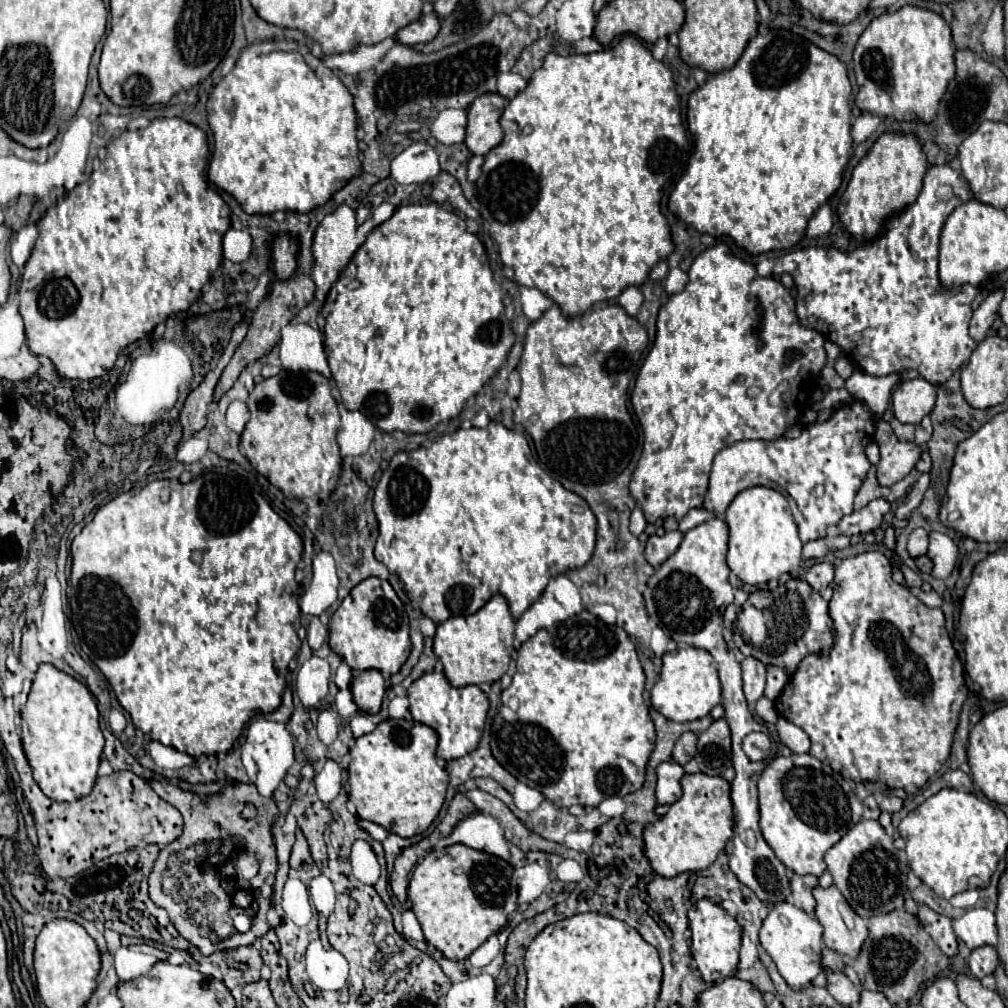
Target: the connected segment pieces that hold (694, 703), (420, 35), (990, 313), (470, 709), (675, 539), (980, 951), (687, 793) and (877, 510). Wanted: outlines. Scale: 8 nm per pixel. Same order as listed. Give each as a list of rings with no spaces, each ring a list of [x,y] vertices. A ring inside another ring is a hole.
[[[676,648],[674,652],[666,652],[662,656],[662,672],[658,682],[650,692],[652,706],[674,722],[688,722],[698,720],[710,710],[720,704],[720,680],[718,680],[718,666],[714,658],[706,650],[698,648]]]
[[[430,12],[426,16],[420,16],[416,22],[408,24],[396,34],[396,40],[406,46],[416,46],[416,44],[426,44],[430,42],[438,32],[440,32],[440,22],[442,18],[436,12]]]
[[[996,288],[996,290],[990,292],[990,294],[986,296],[986,300],[974,310],[974,316],[972,316],[972,320],[970,320],[970,336],[972,336],[976,342],[980,342],[980,340],[986,336],[988,328],[992,326],[994,316],[996,316],[996,312],[998,312],[998,306],[1000,306],[1002,298],[1004,298],[1004,288]]]
[[[430,672],[412,682],[408,688],[410,700],[410,714],[416,722],[426,724],[436,730],[438,734],[438,750],[436,756],[450,762],[474,752],[480,744],[486,714],[488,714],[488,698],[478,686],[464,686],[454,688],[448,684],[444,674]]]
[[[666,532],[662,536],[654,534],[646,542],[646,560],[650,566],[658,568],[662,562],[666,562],[680,546],[682,542],[682,532]]]
[[[980,946],[976,950],[972,950],[970,956],[970,972],[974,978],[982,980],[984,976],[992,974],[994,968],[998,964],[998,954],[994,946]]]
[[[686,774],[682,778],[682,790],[682,798],[670,806],[668,814],[644,830],[646,856],[654,872],[664,878],[708,868],[732,838],[732,802],[726,780],[720,776]]]
[[[876,498],[876,500],[868,502],[868,506],[864,506],[864,510],[858,510],[858,512],[852,512],[850,516],[844,516],[840,520],[840,532],[846,536],[872,532],[880,526],[880,522],[888,510],[890,510],[890,502],[884,498]]]

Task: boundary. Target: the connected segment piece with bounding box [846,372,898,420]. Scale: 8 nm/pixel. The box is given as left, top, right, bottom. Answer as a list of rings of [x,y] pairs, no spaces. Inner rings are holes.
[[[854,372],[846,380],[846,388],[856,400],[866,402],[870,406],[874,418],[880,420],[884,416],[884,412],[888,410],[890,390],[896,382],[898,382],[898,374],[876,378],[876,376],[864,374],[864,372]]]

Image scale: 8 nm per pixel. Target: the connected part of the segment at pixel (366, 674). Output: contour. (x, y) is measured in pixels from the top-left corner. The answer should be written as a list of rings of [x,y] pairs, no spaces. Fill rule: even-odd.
[[[378,670],[354,672],[352,678],[352,696],[360,712],[378,714],[384,698],[384,678]]]

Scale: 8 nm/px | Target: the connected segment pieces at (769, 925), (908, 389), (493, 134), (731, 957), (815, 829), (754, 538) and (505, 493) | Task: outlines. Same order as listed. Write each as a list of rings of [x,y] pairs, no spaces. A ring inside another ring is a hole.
[[[780,902],[772,908],[760,928],[760,942],[792,990],[804,990],[822,970],[822,926],[812,914],[790,902]]]
[[[924,378],[904,380],[892,394],[894,416],[908,424],[920,424],[920,420],[934,408],[934,402],[936,386]]]
[[[482,94],[468,108],[468,126],[464,144],[472,154],[486,156],[502,142],[500,116],[506,100],[498,94]]]
[[[700,900],[694,908],[690,908],[688,920],[690,920],[690,932],[692,932],[690,950],[702,974],[702,980],[714,984],[724,980],[726,976],[732,976],[738,966],[740,932],[742,932],[736,918],[732,918],[722,906],[714,904],[712,900]]]
[[[810,754],[774,758],[758,780],[758,802],[764,840],[776,858],[798,876],[822,876],[826,850],[848,832],[848,824],[858,824],[862,818],[862,804],[852,784]]]
[[[754,486],[742,490],[726,510],[730,528],[728,568],[744,584],[766,584],[778,580],[782,574],[794,574],[802,564],[802,542],[794,524],[788,500],[772,488]]]
[[[494,420],[486,428],[466,428],[466,430],[460,428],[452,434],[444,434],[440,440],[436,440],[428,448],[416,448],[410,452],[402,450],[402,452],[394,454],[394,458],[390,460],[388,468],[384,470],[380,482],[374,490],[374,512],[378,518],[378,530],[380,530],[376,548],[374,548],[376,560],[386,564],[390,574],[400,576],[408,596],[412,600],[418,600],[422,614],[428,616],[430,620],[434,620],[436,624],[442,624],[450,616],[474,614],[496,594],[500,594],[508,600],[512,618],[518,620],[524,614],[524,610],[528,610],[528,606],[532,606],[532,602],[536,602],[536,598],[540,598],[540,594],[544,592],[544,586],[548,586],[548,582],[554,576],[560,576],[560,574],[566,574],[568,570],[586,566],[588,560],[592,558],[594,546],[596,546],[596,516],[592,514],[592,510],[584,502],[584,498],[566,490],[558,480],[554,480],[548,471],[532,458],[532,452],[530,452],[530,446],[528,446],[528,440],[524,438],[524,434],[508,430],[504,424],[494,422]]]

